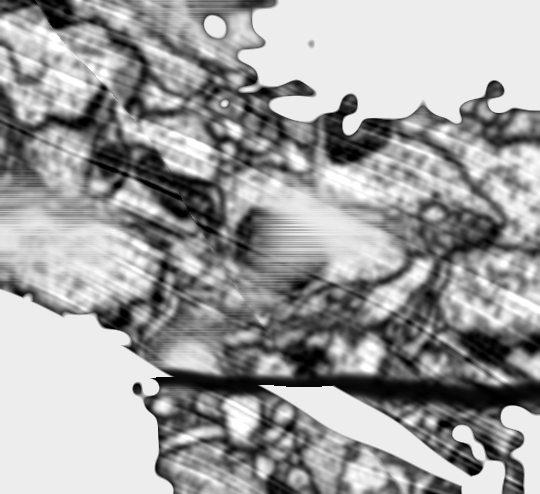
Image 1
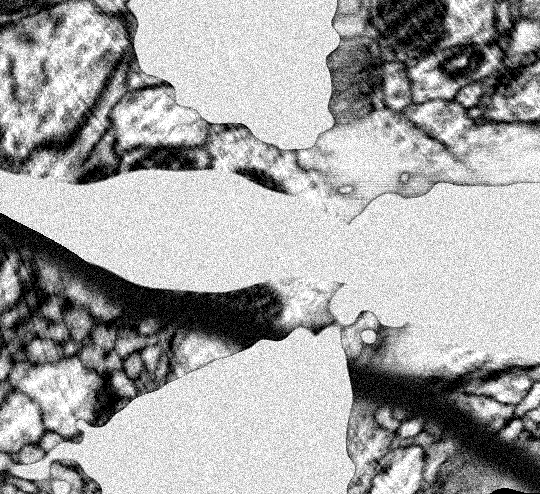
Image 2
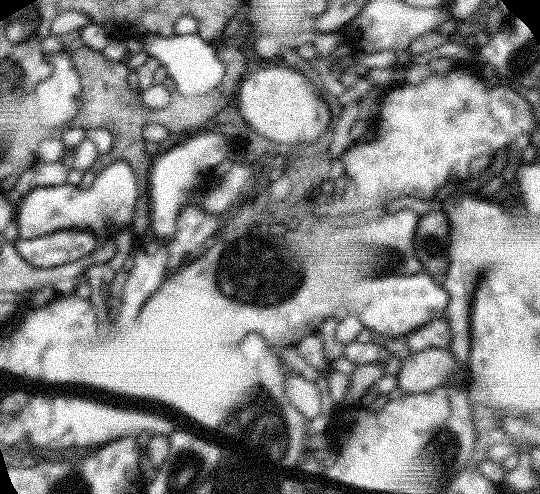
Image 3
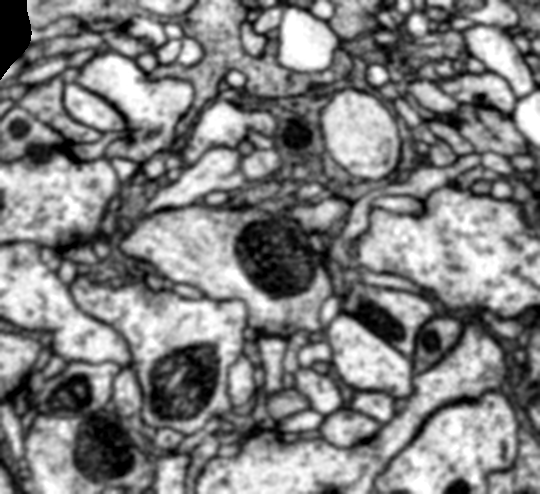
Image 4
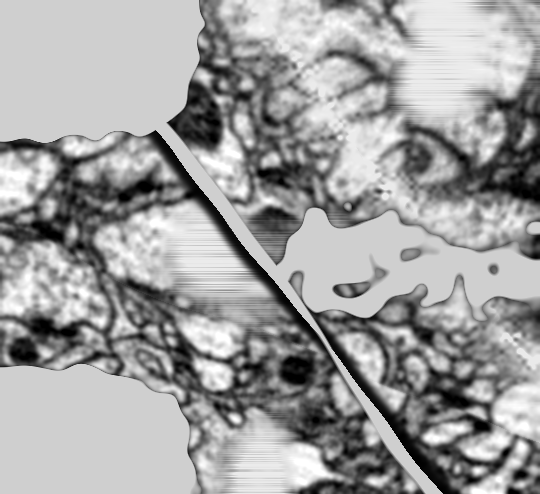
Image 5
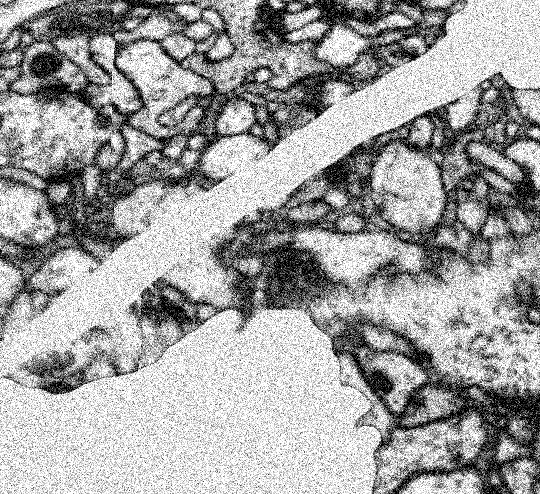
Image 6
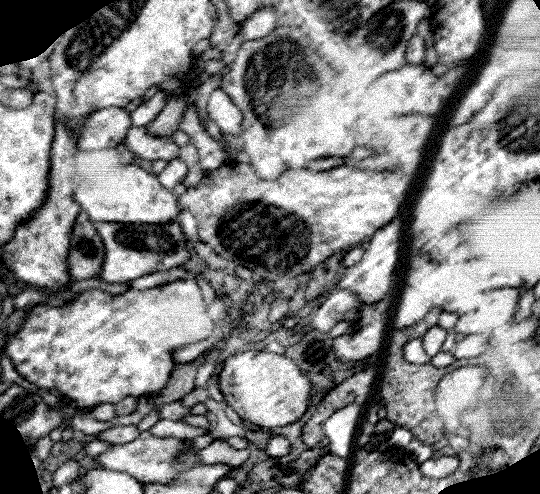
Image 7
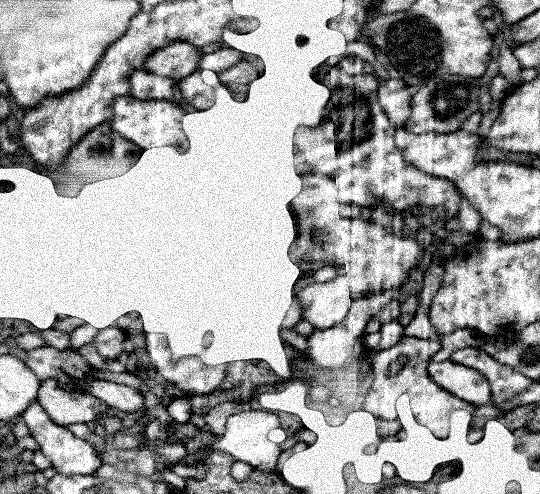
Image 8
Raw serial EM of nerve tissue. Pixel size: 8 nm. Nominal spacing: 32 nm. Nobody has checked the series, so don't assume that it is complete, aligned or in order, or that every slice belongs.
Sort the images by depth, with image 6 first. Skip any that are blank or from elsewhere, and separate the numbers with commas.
6, 5, 8, 4, 7, 3, 2, 1

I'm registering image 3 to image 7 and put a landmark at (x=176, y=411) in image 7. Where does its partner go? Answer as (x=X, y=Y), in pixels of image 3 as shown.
(x=371, y=76)

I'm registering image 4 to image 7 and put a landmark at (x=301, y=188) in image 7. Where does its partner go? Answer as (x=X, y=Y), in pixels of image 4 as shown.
(x=218, y=279)

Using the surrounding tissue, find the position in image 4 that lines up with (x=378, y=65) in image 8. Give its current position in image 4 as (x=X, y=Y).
(x=140, y=433)

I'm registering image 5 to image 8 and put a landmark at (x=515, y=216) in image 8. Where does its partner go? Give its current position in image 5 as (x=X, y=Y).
(x=3, y=202)

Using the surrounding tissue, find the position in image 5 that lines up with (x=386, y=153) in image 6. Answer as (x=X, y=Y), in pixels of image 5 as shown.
(x=342, y=399)

